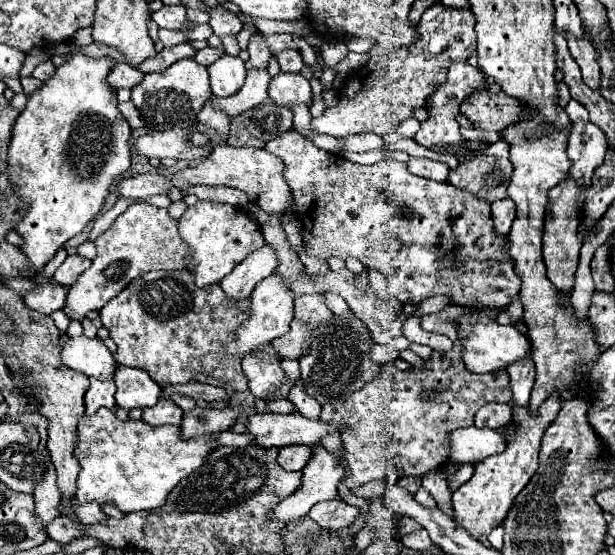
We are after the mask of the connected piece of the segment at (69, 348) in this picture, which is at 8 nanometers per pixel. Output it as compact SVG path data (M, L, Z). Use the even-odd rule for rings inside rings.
M87 336L69 338L61 350L61 362L67 368L73 368L85 376L93 376L99 380L111 380L117 368L103 340Z

